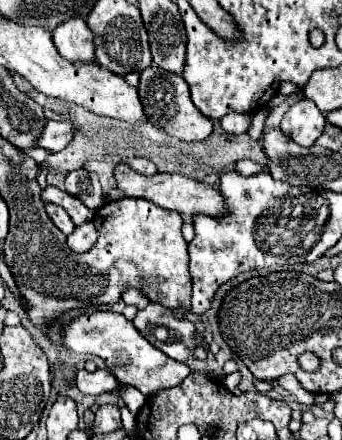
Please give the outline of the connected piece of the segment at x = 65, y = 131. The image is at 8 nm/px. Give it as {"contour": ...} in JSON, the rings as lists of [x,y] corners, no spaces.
{"contour":[[[47,121],[43,133],[39,135],[37,147],[47,149],[49,153],[59,153],[73,139],[73,125],[67,121]]]}

